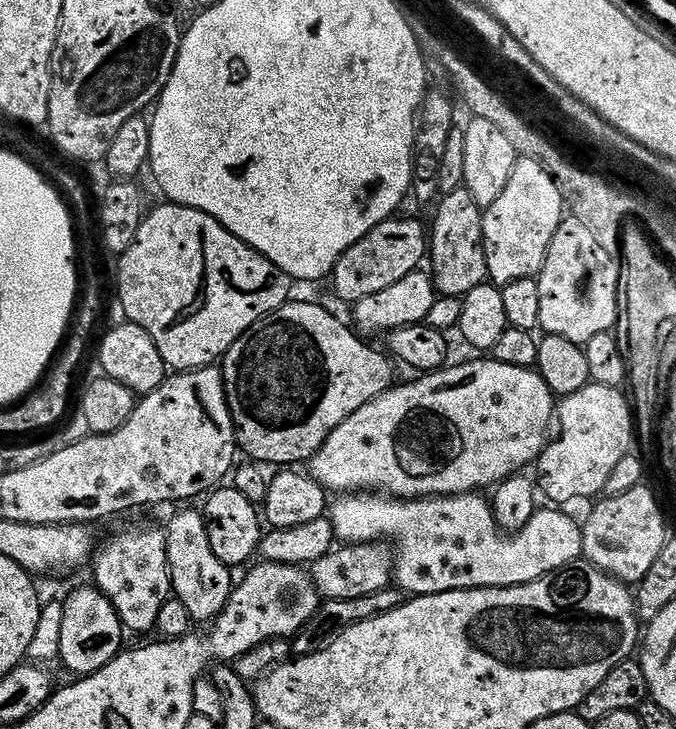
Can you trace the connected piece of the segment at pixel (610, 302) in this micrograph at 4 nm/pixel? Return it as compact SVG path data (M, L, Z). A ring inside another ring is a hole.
M586 226L582 228L559 228L554 234L554 238L550 242L548 247L548 257L544 263L544 269L540 272L538 277L538 283L540 285L540 322L539 327L545 328L545 333L554 336L564 336L567 340L573 340L575 344L586 346L591 342L595 336L602 334L603 332L612 332L615 329L616 319L618 321L622 316L622 264L619 259L615 256L612 257L613 249L611 247L604 247L596 241L595 234L589 229L584 232Z

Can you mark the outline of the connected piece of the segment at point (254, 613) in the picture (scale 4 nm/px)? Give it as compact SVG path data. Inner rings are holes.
M260 562L260 565L245 578L239 581L238 587L232 593L232 599L216 617L212 628L212 648L216 651L217 661L234 662L239 656L245 654L259 644L265 644L273 638L285 638L292 636L308 619L317 615L322 600L318 595L316 586L312 582L311 575L301 567L293 567L291 564Z

